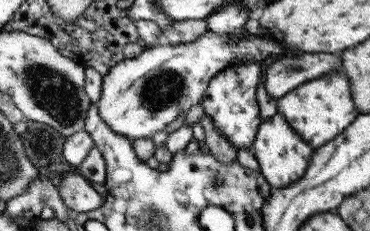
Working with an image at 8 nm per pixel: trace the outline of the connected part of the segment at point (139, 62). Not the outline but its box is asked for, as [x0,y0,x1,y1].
[94,31,282,142]

